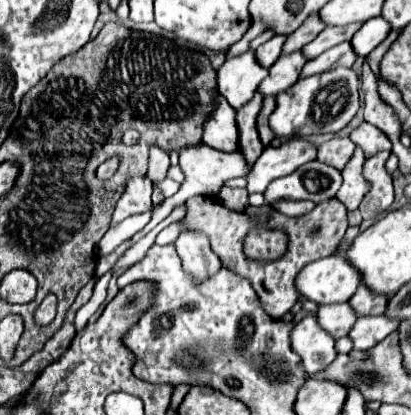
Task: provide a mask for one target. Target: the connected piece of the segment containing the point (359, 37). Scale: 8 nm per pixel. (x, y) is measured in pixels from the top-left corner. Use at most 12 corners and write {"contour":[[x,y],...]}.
{"contour":[[384,17],[366,21],[350,45],[358,57],[366,57],[380,45],[390,23]]}

